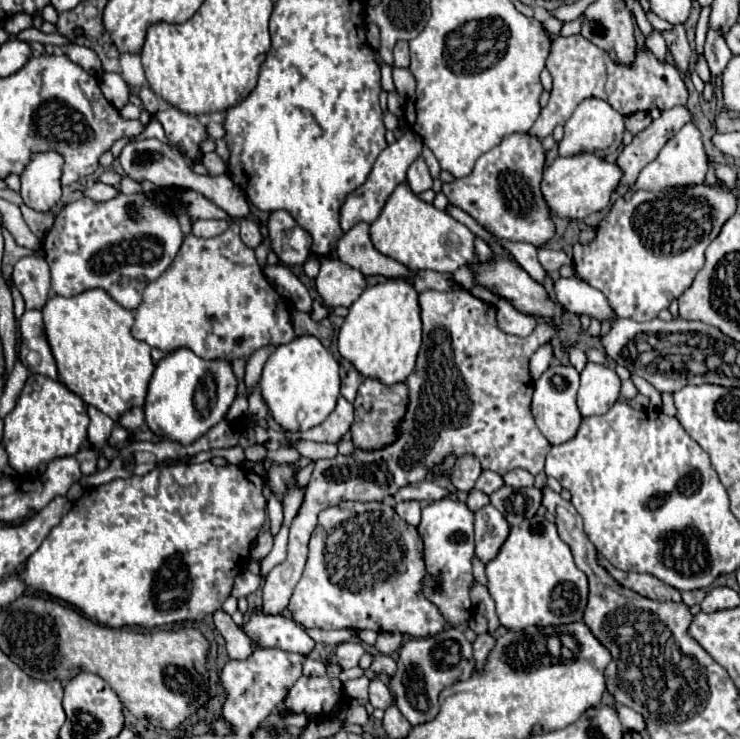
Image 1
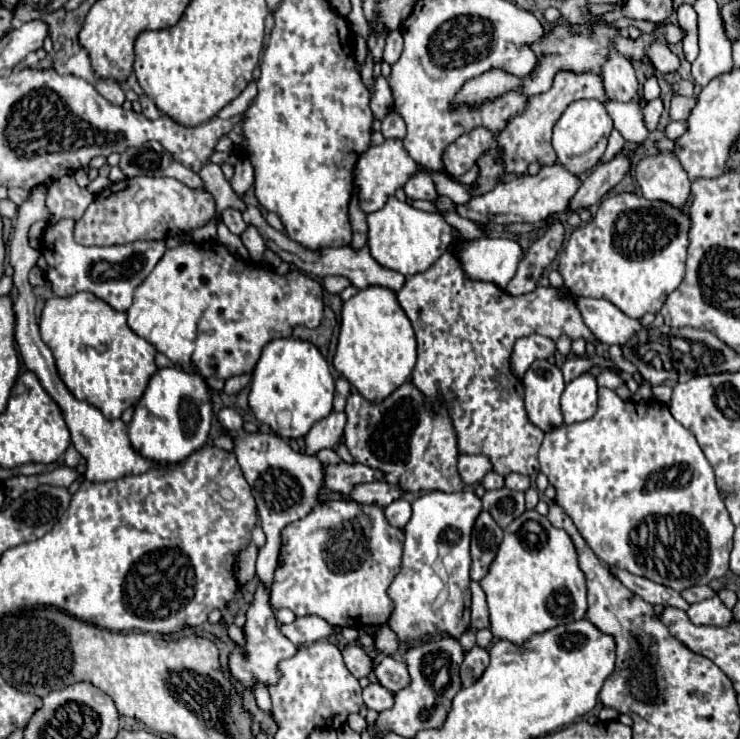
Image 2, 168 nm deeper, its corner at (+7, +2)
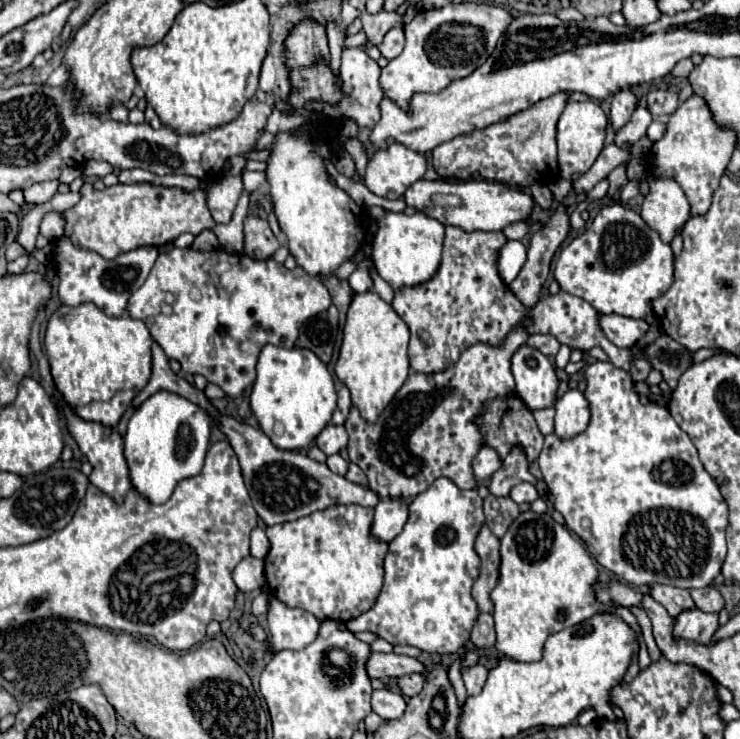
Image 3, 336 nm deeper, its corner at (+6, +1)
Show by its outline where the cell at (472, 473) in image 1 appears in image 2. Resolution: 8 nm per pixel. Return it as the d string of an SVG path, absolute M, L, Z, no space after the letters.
M461 454L457 468L459 468L459 474L461 474L463 484L465 486L471 486L471 484L477 484L491 470L491 464L483 456Z

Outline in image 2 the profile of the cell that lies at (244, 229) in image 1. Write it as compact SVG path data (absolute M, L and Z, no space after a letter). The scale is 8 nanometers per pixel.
M235 208L223 210L223 212L221 212L221 220L223 220L223 222L227 224L227 228L229 228L233 234L237 234L237 236L241 236L241 234L247 230L247 224L243 222L241 212L235 210Z

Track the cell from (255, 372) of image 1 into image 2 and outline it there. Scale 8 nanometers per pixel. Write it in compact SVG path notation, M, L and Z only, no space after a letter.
M239 374L239 376L231 376L227 382L225 382L225 392L227 394L237 394L237 392L241 392L247 384L249 384L249 380L251 380L251 374Z

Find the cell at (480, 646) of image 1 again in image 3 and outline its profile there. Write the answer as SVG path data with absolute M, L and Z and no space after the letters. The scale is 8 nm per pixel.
M474 665L470 669L464 669L462 679L464 679L468 695L478 695L486 683L486 677L488 677L488 671L482 665Z

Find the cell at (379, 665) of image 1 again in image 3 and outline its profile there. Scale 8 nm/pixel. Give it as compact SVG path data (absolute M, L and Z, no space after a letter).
M412 673L412 675L406 675L406 677L400 677L396 679L398 687L402 689L404 695L408 697L414 697L422 691L422 685L424 685L424 675L418 675L418 673Z

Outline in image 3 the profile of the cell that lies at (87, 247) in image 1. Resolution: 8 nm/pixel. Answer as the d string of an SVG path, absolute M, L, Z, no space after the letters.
M66 237L58 239L56 245L58 245L58 253L54 255L54 261L60 275L60 285L58 285L60 301L70 307L78 307L82 303L94 303L110 317L124 315L130 295L138 287L142 287L144 279L148 277L148 271L152 269L158 257L156 247L140 247L140 249L122 253L112 261L106 261L98 253L76 249Z

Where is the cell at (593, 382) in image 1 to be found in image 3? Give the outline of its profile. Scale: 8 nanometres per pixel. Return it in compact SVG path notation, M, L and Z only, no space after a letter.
M578 389L566 391L562 399L556 401L556 427L554 433L560 439L572 439L588 427L590 407Z

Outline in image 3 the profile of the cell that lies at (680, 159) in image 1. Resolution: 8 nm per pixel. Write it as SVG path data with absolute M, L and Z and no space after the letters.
M648 177L648 183L650 195L642 203L640 217L670 245L678 229L690 219L690 203L674 179Z

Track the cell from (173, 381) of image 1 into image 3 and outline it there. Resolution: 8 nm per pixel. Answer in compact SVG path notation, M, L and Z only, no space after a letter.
M160 391L146 399L132 415L124 435L124 457L132 487L150 503L166 503L182 479L202 471L210 445L210 427L210 415L182 395Z

